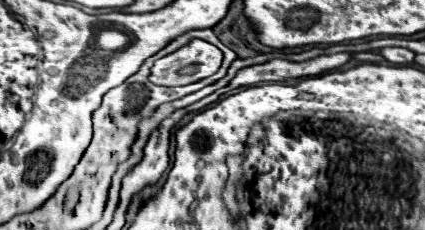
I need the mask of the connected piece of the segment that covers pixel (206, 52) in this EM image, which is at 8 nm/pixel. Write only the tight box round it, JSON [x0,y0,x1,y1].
[149,39,223,87]

